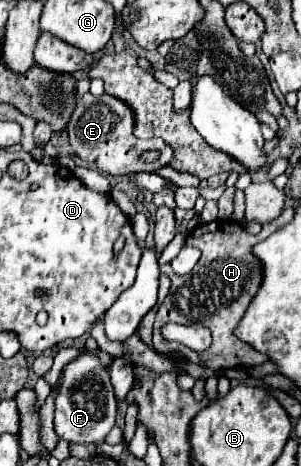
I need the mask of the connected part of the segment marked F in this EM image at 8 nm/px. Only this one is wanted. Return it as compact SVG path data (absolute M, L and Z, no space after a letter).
M84 352L78 358L70 360L62 368L62 384L56 394L56 408L54 408L54 432L58 438L66 442L78 444L100 444L104 436L110 432L116 420L116 400L110 384L110 372L100 362L98 354Z

